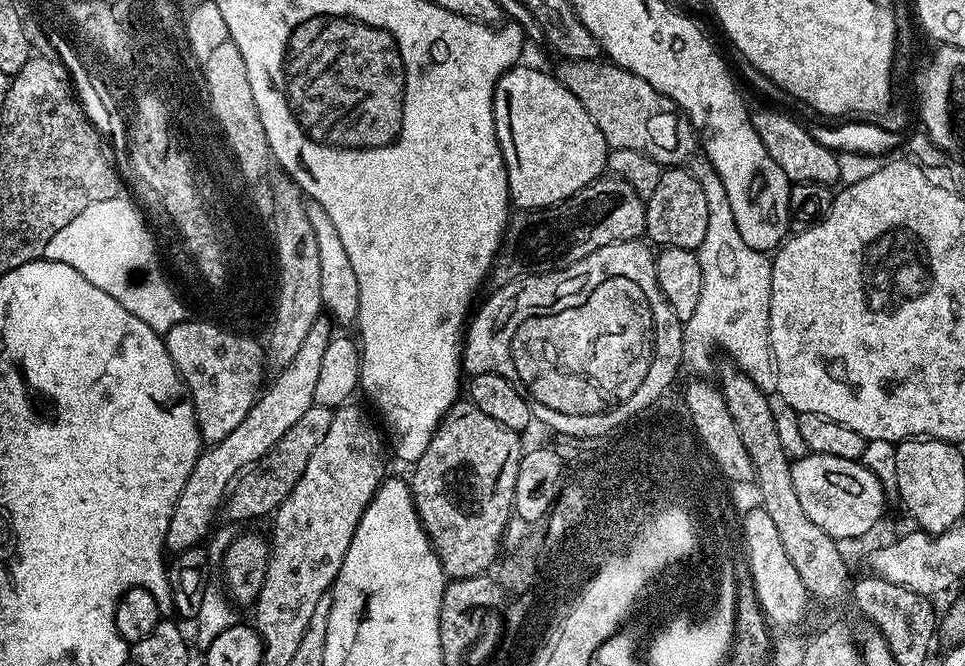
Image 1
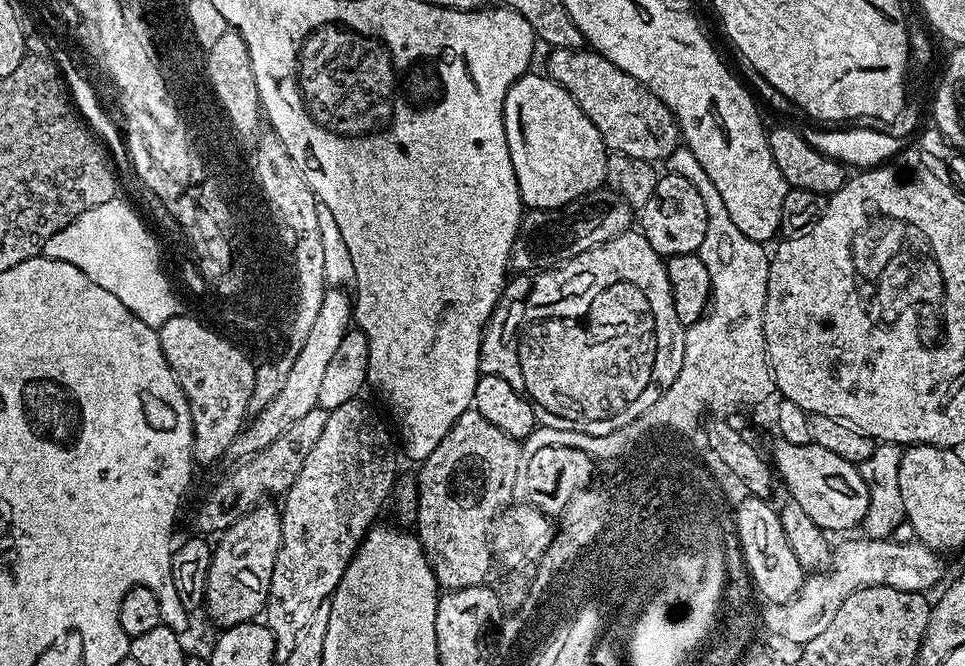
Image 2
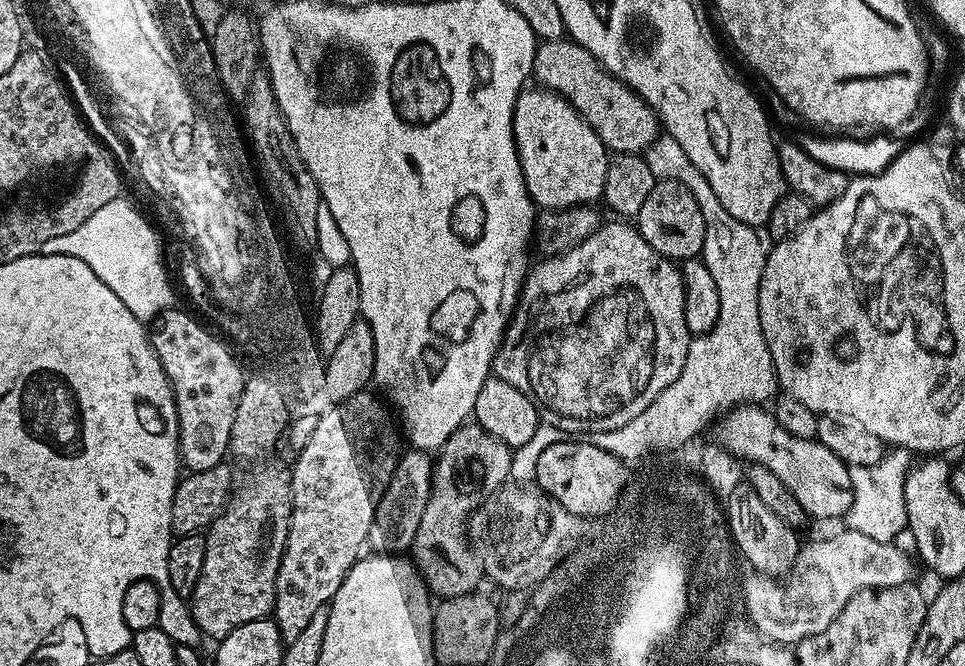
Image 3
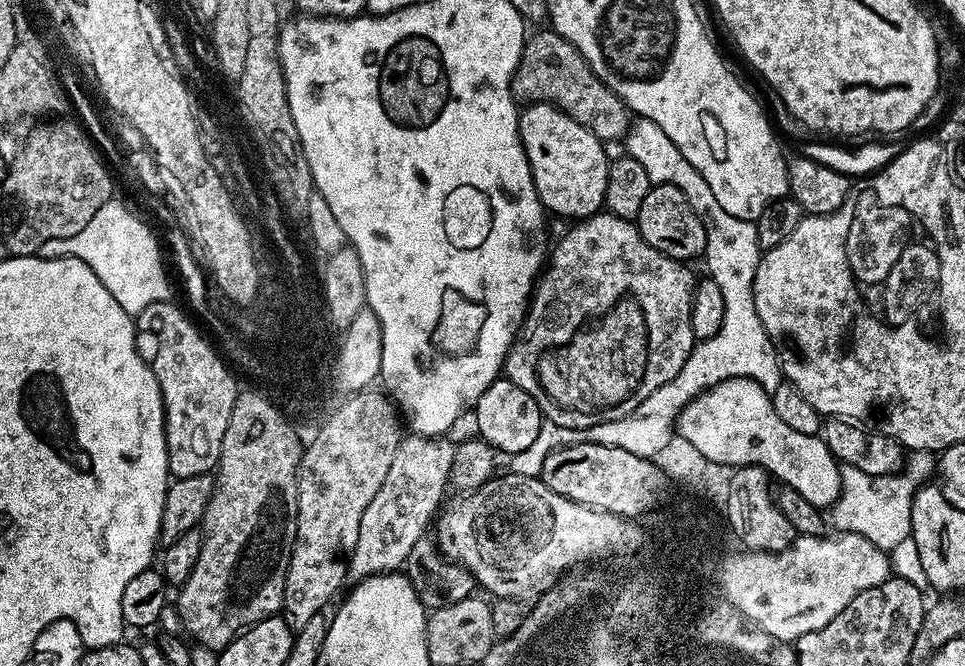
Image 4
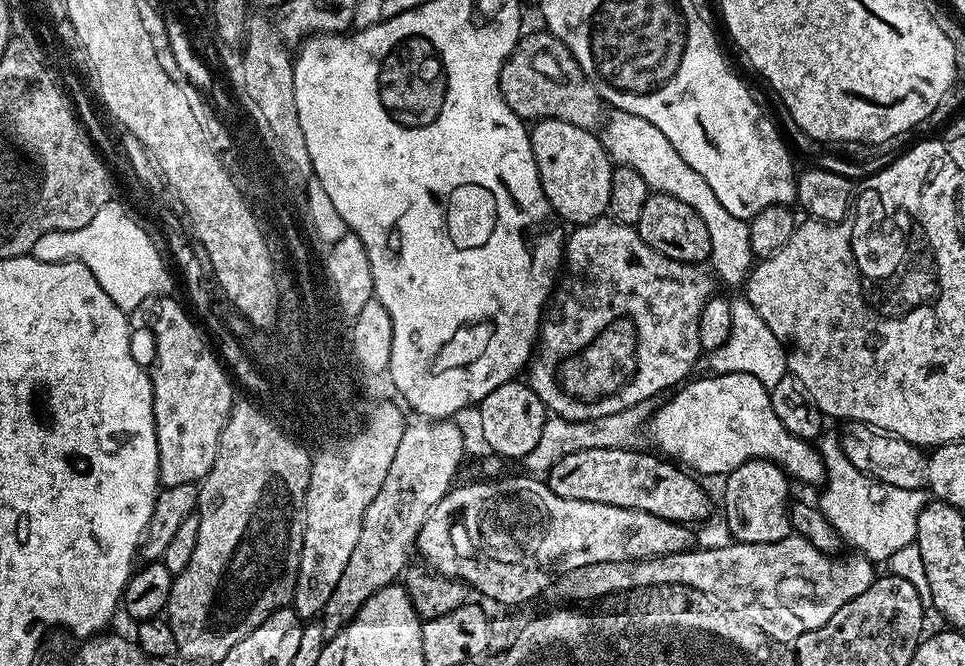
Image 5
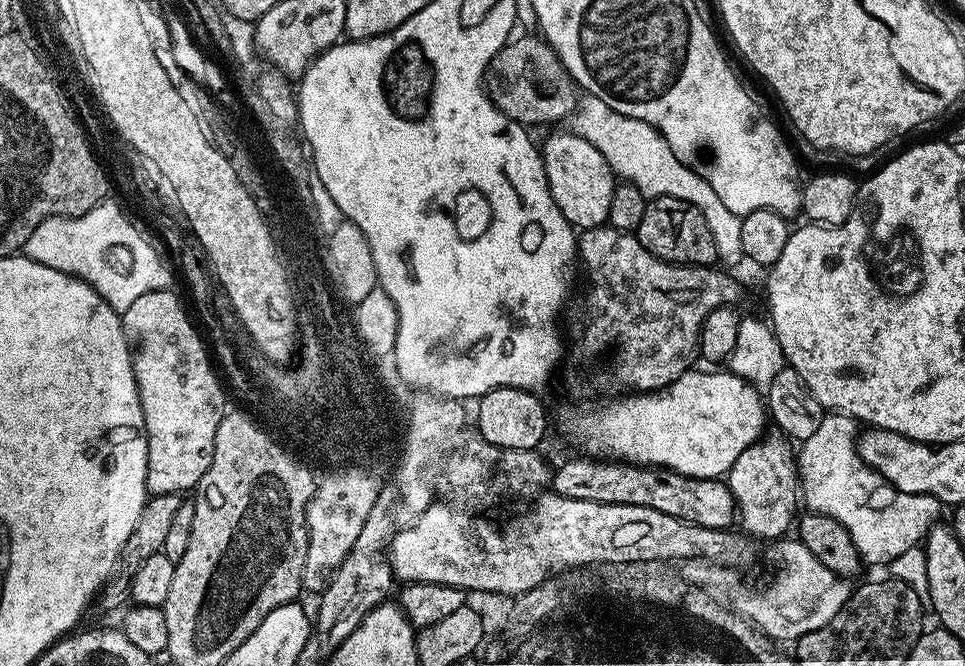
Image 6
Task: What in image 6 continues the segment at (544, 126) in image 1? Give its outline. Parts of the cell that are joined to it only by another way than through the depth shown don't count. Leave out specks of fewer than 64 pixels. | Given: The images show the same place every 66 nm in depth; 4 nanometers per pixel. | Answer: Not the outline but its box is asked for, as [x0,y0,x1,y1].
[542,130,618,230]

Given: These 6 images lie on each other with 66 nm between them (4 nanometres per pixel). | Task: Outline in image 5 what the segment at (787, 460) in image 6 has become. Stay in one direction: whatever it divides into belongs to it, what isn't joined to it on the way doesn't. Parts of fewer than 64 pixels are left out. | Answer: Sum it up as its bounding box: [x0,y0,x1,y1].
[722,460,793,544]

